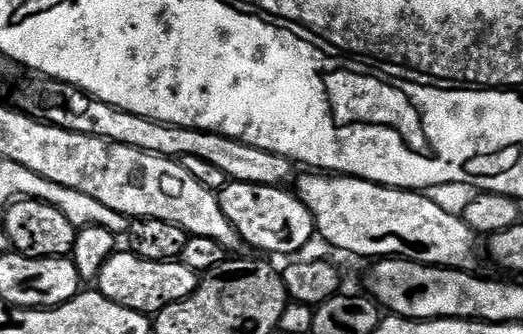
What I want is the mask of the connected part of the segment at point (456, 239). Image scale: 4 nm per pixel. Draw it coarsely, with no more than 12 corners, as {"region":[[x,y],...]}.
{"region":[[340,174],[295,195],[353,256],[476,271],[476,233],[432,195]]}

